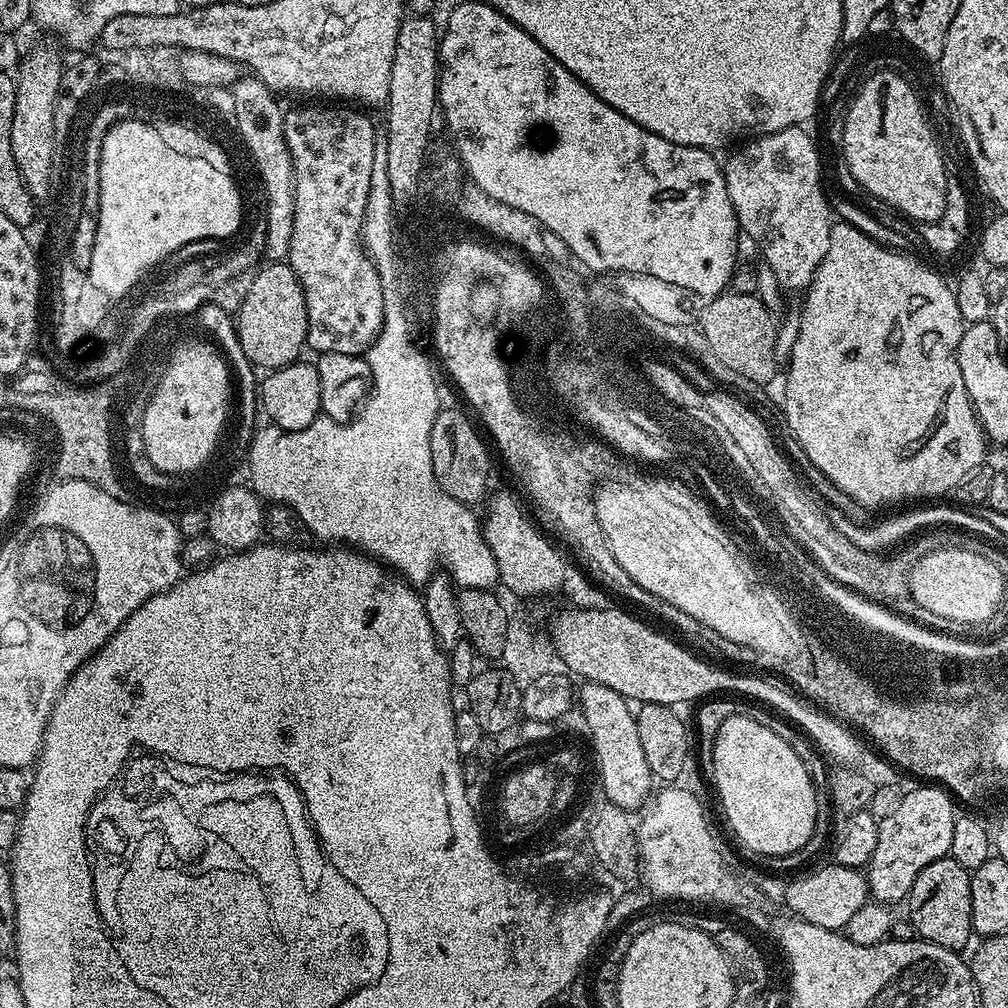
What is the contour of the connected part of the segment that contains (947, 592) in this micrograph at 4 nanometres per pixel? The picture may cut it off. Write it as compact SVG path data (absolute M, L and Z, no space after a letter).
M938 549L932 554L927 554L926 558L922 558L914 566L909 586L915 591L917 600L934 612L941 615L946 612L956 613L958 618L964 620L981 620L996 608L996 600L1000 600L1000 591L1006 587L1006 580L996 564L998 563L995 559L972 554L966 549Z

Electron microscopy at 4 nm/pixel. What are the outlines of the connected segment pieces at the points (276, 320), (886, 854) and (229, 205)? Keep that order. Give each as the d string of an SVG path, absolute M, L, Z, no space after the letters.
M268 262L265 265L264 269L255 273L251 293L247 295L246 302L239 302L240 313L235 313L234 321L242 354L249 359L250 364L260 370L275 370L301 359L300 351L305 351L308 342L308 315L304 291L292 267L287 262Z
M943 787L916 788L908 792L885 816L878 826L878 846L874 846L874 854L866 866L868 891L873 901L896 906L896 903L907 901L908 891L914 886L914 878L922 874L922 870L930 862L945 859L950 853L950 842L954 835L954 822L958 809L952 805L953 797Z
M143 119L120 120L110 126L102 141L100 162L100 209L94 252L90 258L88 278L109 298L127 297L132 287L159 260L175 257L182 246L199 240L223 242L240 228L240 192L233 177L200 158L178 154L162 140L155 126Z

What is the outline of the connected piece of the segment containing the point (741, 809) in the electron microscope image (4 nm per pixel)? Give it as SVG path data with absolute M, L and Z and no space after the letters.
M755 715L731 716L712 741L712 780L732 832L760 858L785 856L810 842L816 829L816 791L802 758Z

